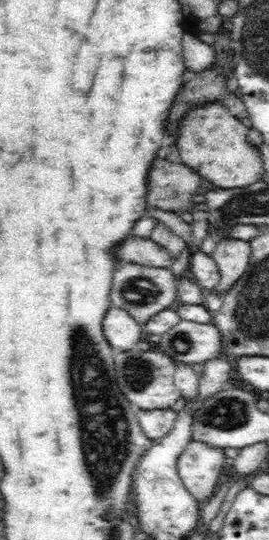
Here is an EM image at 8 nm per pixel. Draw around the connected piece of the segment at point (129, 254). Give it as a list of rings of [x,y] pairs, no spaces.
[[[134,235],[117,245],[112,254],[116,260],[120,261],[120,264],[129,261],[148,267],[170,268],[170,265],[176,260],[169,255],[167,249],[158,246],[153,240],[140,239]]]

